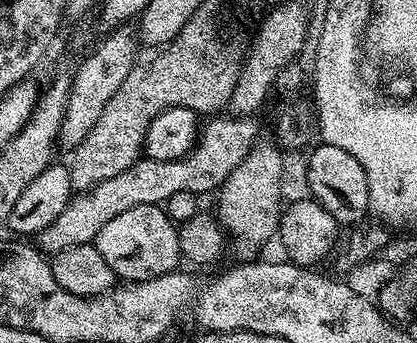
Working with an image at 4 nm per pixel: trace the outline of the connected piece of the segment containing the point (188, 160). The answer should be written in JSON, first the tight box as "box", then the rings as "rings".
{"box":[36,117,260,256],"rings":[[[211,117],[207,121],[210,123],[207,126],[205,123],[199,129],[198,141],[183,158],[156,160],[143,156],[132,164],[132,168],[120,172],[120,176],[112,176],[112,180],[104,180],[91,190],[75,193],[64,212],[60,212],[60,216],[56,216],[48,228],[36,235],[38,249],[47,256],[53,256],[64,252],[64,248],[88,246],[93,243],[100,228],[108,224],[108,220],[120,216],[120,212],[128,212],[128,208],[165,204],[168,196],[176,192],[205,196],[209,190],[217,191],[232,174],[232,168],[236,168],[236,164],[240,164],[240,160],[250,154],[254,143],[259,141],[260,134],[254,127],[254,121],[253,117]]]}

